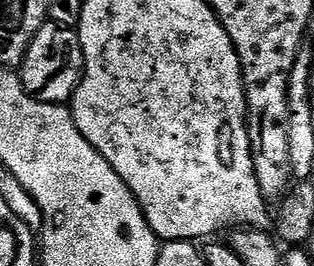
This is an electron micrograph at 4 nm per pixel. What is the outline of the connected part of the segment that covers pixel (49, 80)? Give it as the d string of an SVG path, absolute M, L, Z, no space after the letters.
M46 22L33 37L17 71L23 83L25 93L29 93L42 103L66 104L75 94L75 86L83 76L83 50L76 28L62 27L53 22Z

